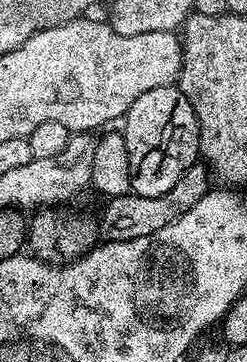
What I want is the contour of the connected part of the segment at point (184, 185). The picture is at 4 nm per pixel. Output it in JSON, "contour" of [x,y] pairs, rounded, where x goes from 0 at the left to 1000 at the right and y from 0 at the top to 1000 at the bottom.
{"contour":[[[822,453],[773,456],[745,475],[737,494],[672,528],[652,544],[595,544],[530,530],[510,539],[478,539],[433,558],[437,566],[409,588],[397,588],[405,652],[421,666],[522,666],[526,660],[575,660],[591,649],[623,649],[623,638],[656,638],[656,627],[688,627],[704,605],[753,594],[802,550],[818,550],[850,530],[850,478]]]}

